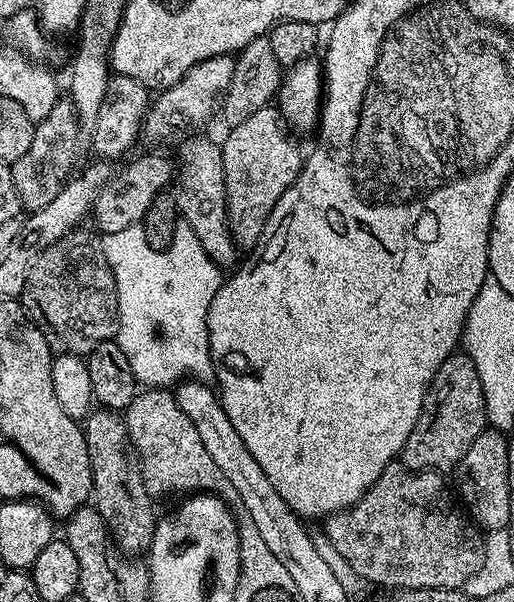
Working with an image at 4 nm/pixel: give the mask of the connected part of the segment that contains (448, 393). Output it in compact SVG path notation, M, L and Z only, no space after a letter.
M454 351L431 379L421 404L421 414L411 435L407 435L407 443L401 448L399 460L402 465L415 471L432 469L435 473L452 474L463 455L467 455L471 443L475 443L486 428L485 396L479 371L469 353Z

